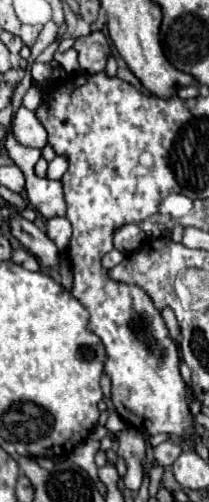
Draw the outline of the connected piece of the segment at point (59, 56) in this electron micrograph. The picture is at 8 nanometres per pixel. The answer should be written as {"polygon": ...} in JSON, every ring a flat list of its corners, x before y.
{"polygon":[[68,49,66,53,56,51,56,53,54,53,54,59,56,59,64,69,66,69,68,75,80,71,80,67,78,67,78,53,76,53,74,49]]}

